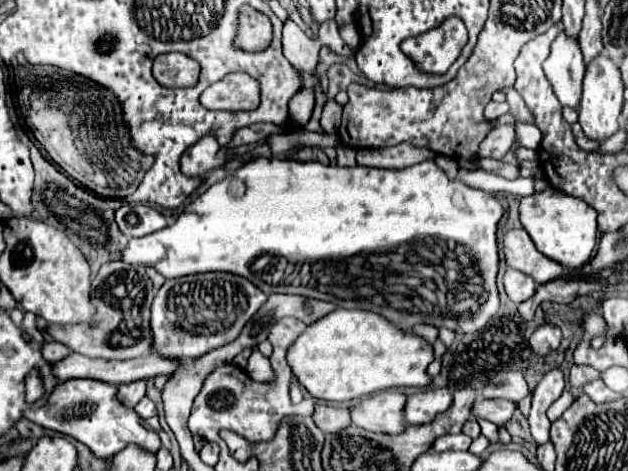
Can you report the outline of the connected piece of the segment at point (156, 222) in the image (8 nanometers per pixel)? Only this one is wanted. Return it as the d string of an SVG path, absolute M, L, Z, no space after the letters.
M123 204L115 212L115 222L127 238L141 238L167 226L165 216L145 204Z

